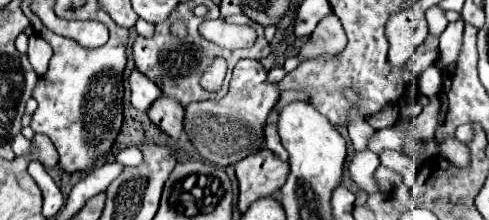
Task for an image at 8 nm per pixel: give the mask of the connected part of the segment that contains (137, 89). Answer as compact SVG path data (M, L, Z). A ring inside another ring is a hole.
M134 69L130 75L130 89L132 89L132 105L138 111L146 111L162 93L158 85L152 83L148 77L144 77L144 73L140 73L138 69Z

